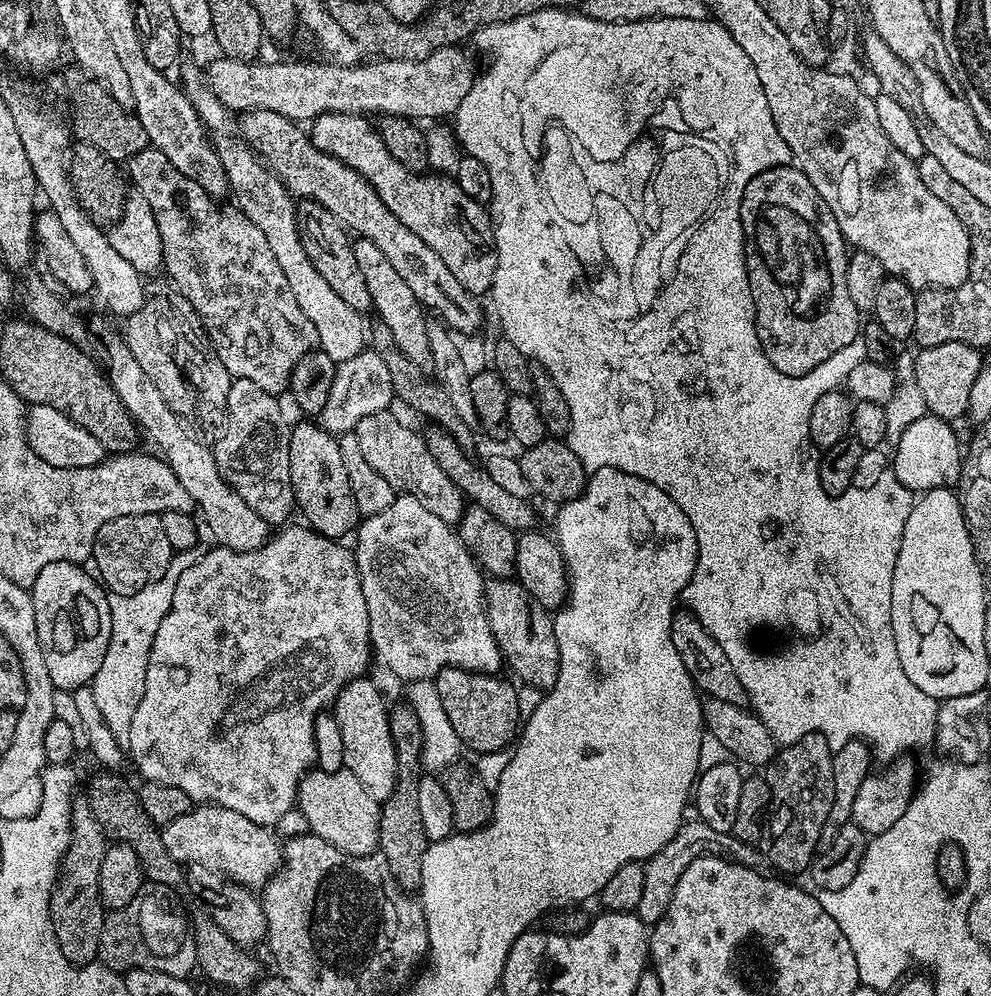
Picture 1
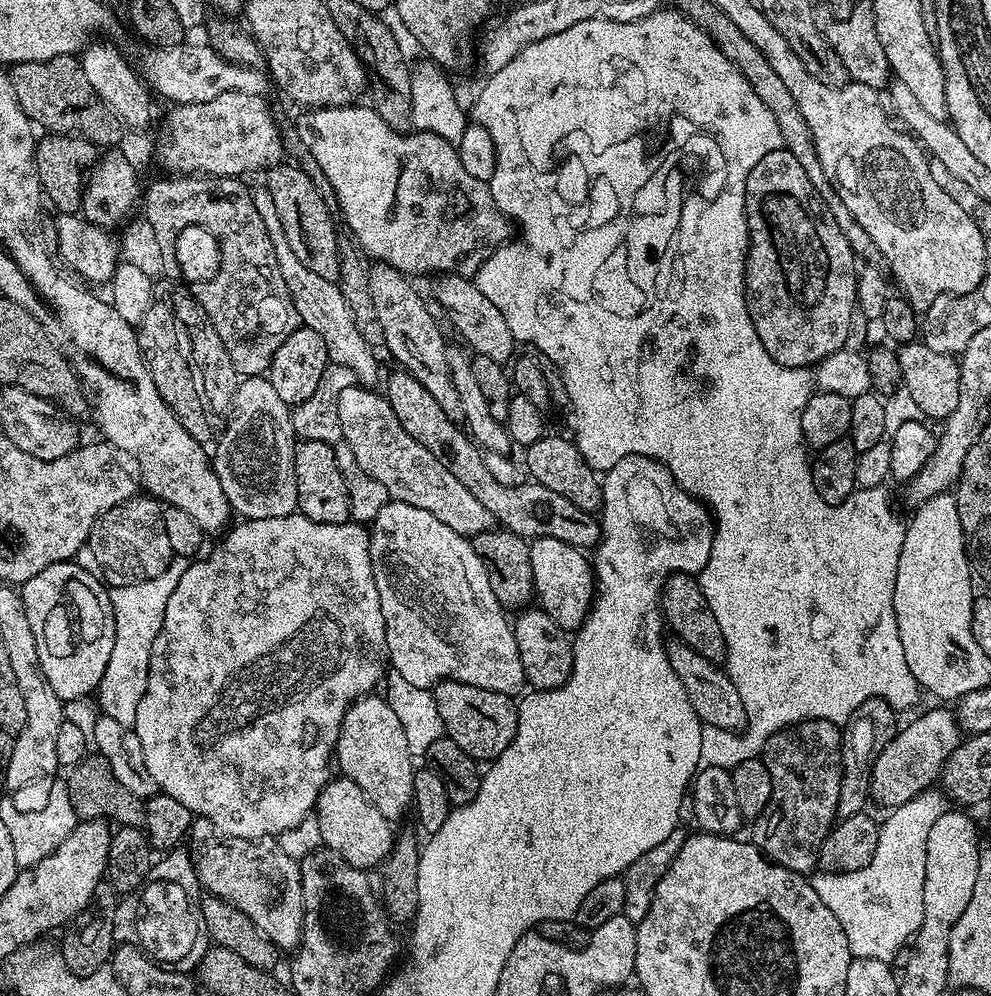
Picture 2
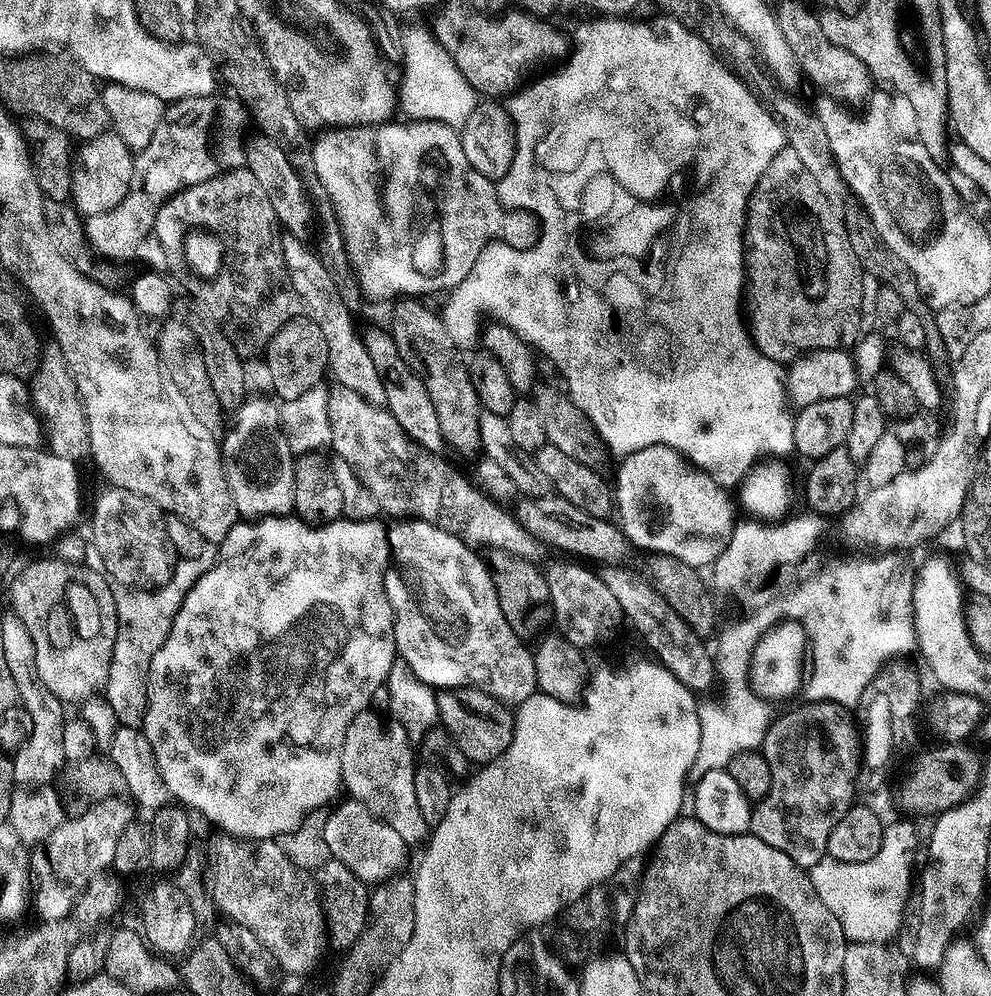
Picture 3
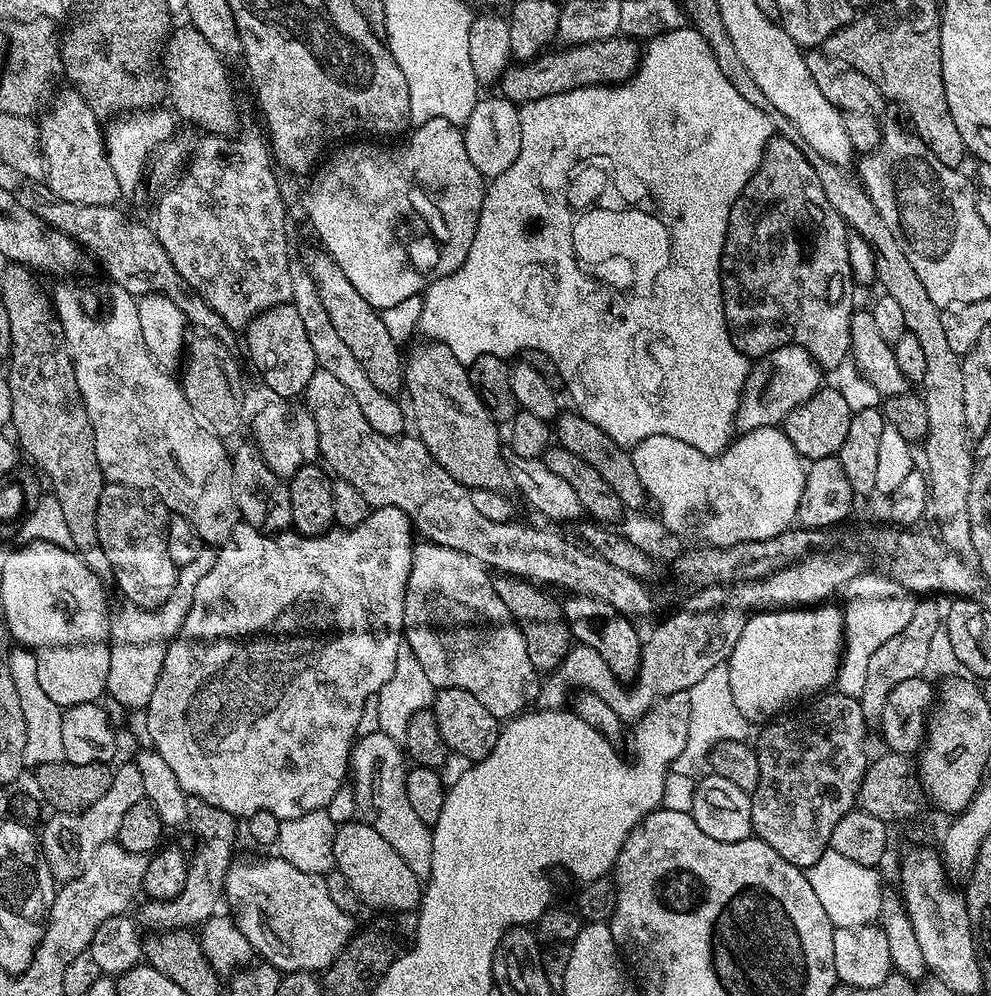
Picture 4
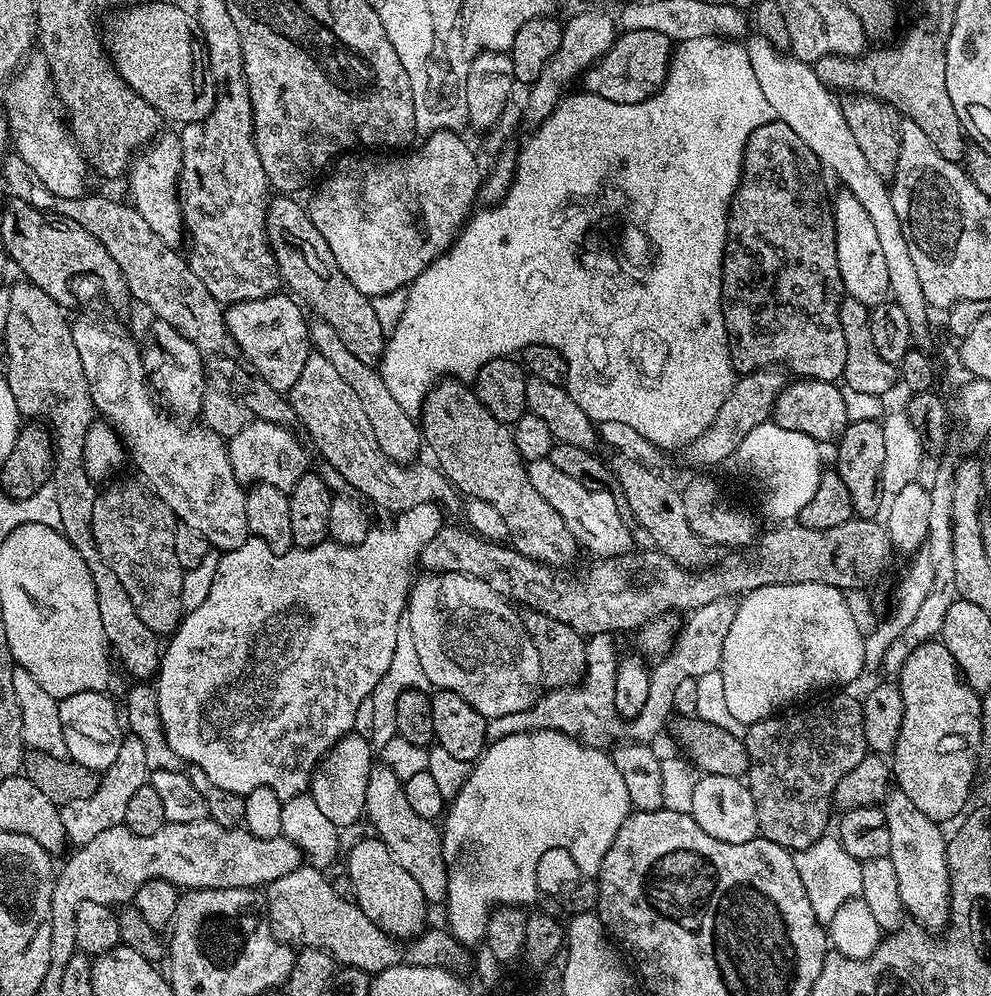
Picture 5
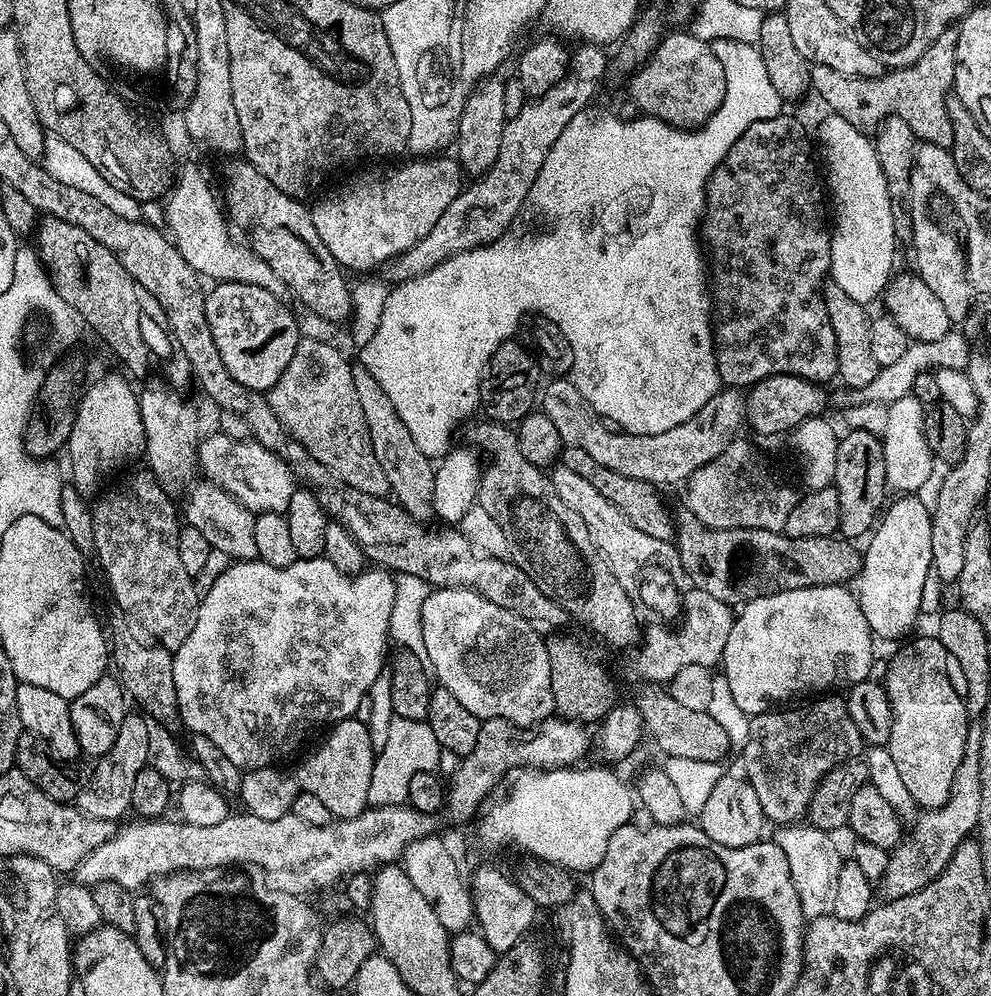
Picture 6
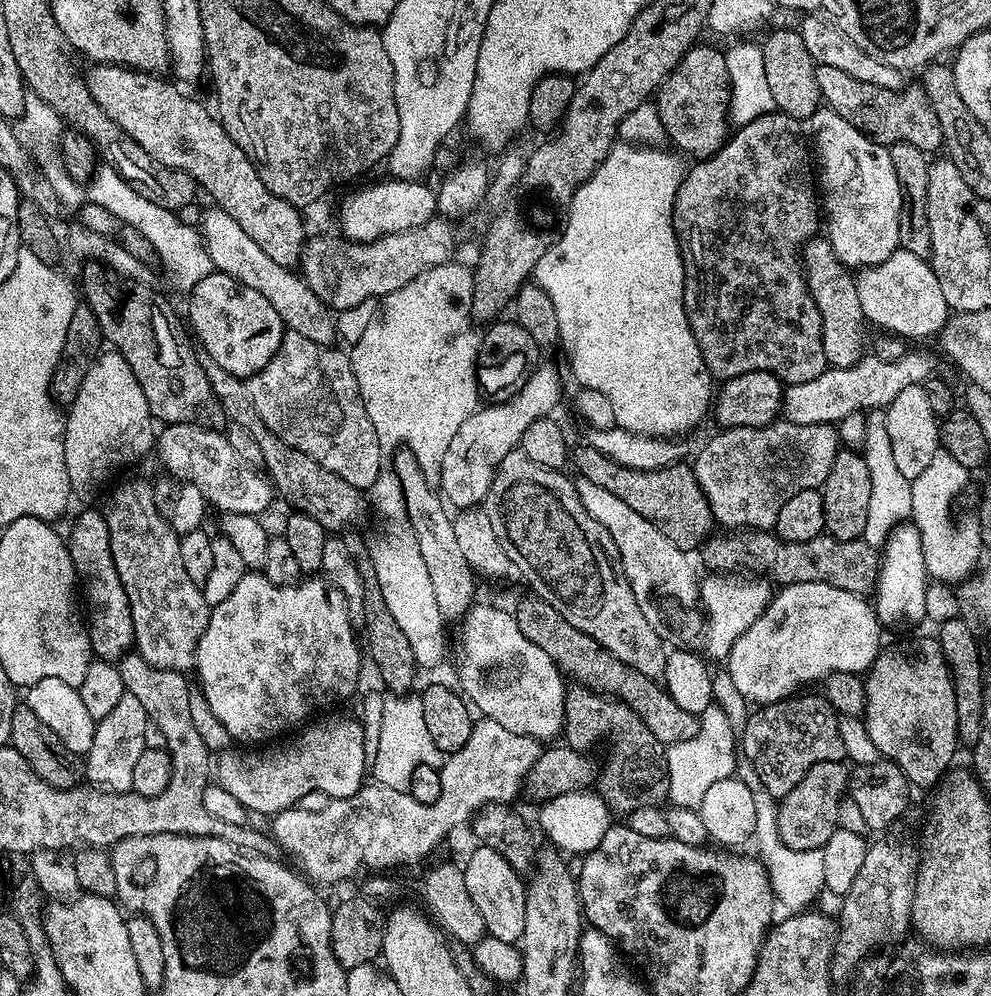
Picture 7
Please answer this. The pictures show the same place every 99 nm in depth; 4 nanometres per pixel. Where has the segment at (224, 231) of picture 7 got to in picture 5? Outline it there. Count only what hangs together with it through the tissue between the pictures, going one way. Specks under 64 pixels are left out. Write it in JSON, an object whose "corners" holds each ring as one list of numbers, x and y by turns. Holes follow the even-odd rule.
{"corners":[[161,131,160,135,133,159,127,173,128,192,132,207,142,214,150,230,170,247,179,249,185,243,184,216,180,212,178,181,182,162,182,142,175,131]]}

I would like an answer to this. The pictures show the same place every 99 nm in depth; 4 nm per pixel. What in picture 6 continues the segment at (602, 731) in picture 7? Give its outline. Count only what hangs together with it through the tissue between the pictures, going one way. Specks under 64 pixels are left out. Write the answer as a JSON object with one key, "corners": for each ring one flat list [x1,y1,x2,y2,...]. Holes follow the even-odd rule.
{"corners":[[548,636,544,641,546,646,546,658,550,658,550,690,554,694,556,712,561,717,573,722,599,722,610,709,618,703,616,697,616,684,612,676,575,640,572,636]]}

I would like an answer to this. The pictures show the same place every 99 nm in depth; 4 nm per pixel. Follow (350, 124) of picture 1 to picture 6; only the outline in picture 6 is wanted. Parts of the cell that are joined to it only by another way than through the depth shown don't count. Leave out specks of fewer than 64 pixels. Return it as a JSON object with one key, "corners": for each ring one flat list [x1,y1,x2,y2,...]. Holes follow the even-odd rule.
{"corners":[[436,154,431,158,408,159,412,160,393,168,360,172,333,196,311,205,314,230,318,230,318,238,326,242,326,250,334,254,341,268,368,274,379,264,387,265,426,238,446,206,458,198,466,176,456,158]]}

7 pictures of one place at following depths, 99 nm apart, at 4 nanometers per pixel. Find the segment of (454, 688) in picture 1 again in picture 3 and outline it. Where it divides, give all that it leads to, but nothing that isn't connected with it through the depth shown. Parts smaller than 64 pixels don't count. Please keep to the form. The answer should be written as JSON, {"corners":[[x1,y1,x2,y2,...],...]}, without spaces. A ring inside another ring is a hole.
{"corners":[[442,688,436,692,436,701,439,727,445,728,450,738,458,742,458,750,462,750,473,765,483,766,497,760,506,746,510,746,514,716,509,705,477,688]]}

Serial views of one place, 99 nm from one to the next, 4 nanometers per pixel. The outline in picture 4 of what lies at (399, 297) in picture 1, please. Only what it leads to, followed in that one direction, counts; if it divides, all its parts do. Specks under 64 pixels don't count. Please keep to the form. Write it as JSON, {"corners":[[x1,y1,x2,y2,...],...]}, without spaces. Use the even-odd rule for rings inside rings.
{"corners":[[424,342,404,366,406,396,412,399,410,416,416,419,415,435,430,450,442,470,466,489,504,490,509,487,506,452,500,449,497,421,476,393,469,369,444,344]]}

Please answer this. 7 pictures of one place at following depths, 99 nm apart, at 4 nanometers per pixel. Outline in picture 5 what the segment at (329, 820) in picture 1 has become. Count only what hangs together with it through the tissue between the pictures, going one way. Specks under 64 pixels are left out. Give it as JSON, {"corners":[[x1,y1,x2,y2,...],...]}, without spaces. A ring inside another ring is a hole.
{"corners":[[379,838,371,839,358,841,348,852,346,873,352,883,354,903,360,907,362,914,366,914,366,918,370,918,370,922,374,922,374,926,378,926,388,936,401,942,415,938,425,931,426,925,429,923,429,921,427,922,428,911,430,911,428,899,422,894,418,882,414,882,414,877,408,871,402,870,402,866,398,866,398,862,394,862,387,846]]}

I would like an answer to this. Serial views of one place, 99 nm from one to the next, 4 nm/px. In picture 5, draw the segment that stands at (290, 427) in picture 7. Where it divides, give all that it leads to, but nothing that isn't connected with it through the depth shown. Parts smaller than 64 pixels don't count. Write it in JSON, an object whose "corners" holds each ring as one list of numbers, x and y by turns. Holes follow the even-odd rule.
{"corners":[[313,351,306,358,306,366,302,366,298,382,294,382,290,399,303,431,308,431,313,446,320,451,319,459,334,466,353,493,361,492,356,494,369,496,378,507,385,508,391,514,409,512,414,506,433,501,447,506,458,500,456,489,449,484,444,473,431,463,413,462,405,466,394,463,382,454,374,438,374,430,370,430,366,413,362,411,362,406,358,406,358,398,354,398,354,390,346,386,337,368,321,352]]}

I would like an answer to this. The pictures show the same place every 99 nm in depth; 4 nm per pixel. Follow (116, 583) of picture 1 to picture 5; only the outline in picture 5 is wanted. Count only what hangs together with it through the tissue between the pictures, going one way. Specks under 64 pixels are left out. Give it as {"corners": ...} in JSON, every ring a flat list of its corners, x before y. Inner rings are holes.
{"corners":[[128,480,125,484,109,483,108,489,97,491,94,502,94,538,106,566,118,574,118,582,130,594,130,602,134,602,134,610,138,610,138,618,150,626,157,637,168,638,180,627,186,610,182,606,182,582,186,569,178,562,178,554,174,554,174,534,178,523,176,515,162,502,156,493,143,483]]}

